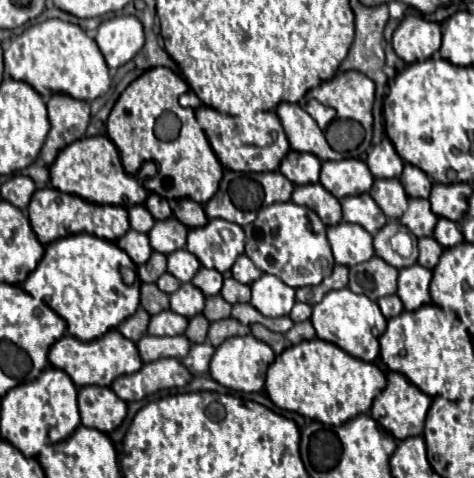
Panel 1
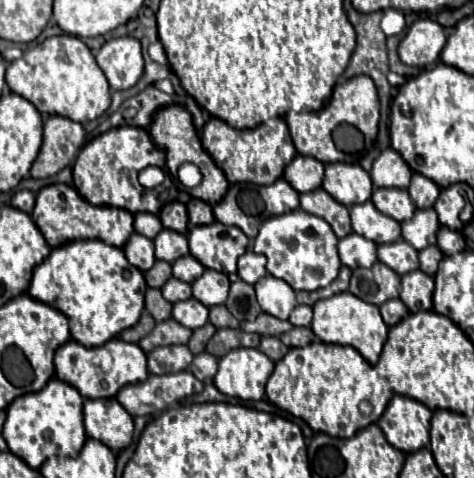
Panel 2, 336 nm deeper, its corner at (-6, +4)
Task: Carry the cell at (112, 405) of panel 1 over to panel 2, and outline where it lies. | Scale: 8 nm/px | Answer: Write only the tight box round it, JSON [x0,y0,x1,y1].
[84,397,134,451]

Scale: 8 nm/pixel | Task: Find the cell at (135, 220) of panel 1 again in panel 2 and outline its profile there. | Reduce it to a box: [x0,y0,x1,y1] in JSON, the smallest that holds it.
[134,213,162,239]

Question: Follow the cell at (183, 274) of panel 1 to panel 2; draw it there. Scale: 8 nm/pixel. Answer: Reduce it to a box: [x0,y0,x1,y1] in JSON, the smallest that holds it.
[172,255,204,283]

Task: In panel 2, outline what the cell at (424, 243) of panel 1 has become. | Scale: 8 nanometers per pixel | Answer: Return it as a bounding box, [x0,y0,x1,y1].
[420,245,444,277]

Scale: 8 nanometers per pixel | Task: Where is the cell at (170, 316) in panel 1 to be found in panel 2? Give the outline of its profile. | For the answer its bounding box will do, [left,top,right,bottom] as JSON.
[138,319,192,353]

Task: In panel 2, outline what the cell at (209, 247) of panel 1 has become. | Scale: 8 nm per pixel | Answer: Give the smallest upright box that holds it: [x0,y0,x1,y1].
[188,221,248,273]

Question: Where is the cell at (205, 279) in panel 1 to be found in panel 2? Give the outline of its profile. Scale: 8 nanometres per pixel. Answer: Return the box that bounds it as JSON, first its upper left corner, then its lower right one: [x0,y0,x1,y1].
[192,269,230,307]

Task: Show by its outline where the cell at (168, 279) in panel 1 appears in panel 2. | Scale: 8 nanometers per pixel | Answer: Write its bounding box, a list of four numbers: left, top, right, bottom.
[162,277,192,303]

